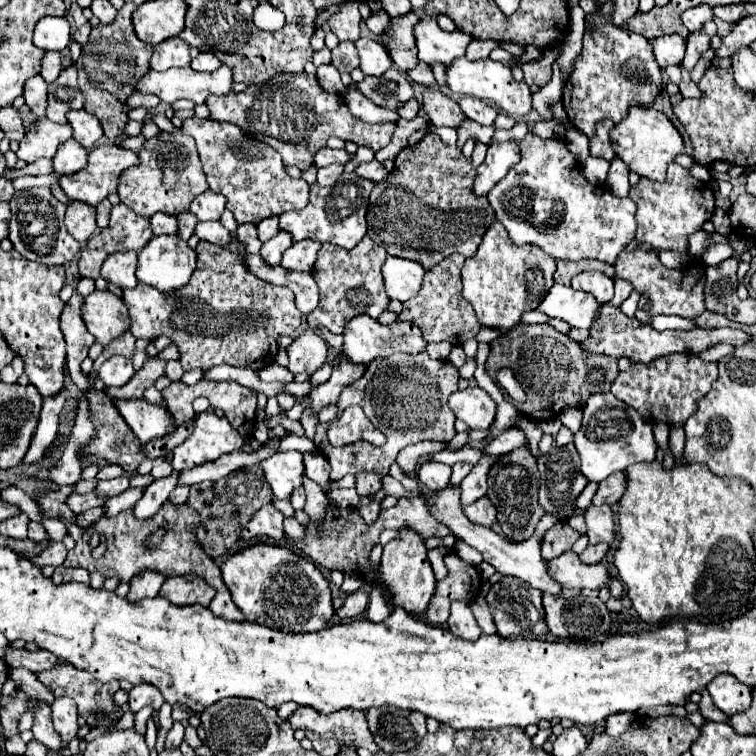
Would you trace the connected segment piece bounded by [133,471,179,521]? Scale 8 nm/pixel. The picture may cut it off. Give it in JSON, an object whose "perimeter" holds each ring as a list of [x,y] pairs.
{"perimeter":[[[175,471],[171,477],[153,481],[153,483],[145,489],[143,497],[135,503],[135,507],[133,507],[133,517],[135,517],[135,519],[141,519],[141,521],[153,517],[153,515],[161,509],[161,505],[169,499],[169,493],[177,487],[177,485],[175,485],[175,477],[177,477],[177,475],[179,475],[179,473]]]}

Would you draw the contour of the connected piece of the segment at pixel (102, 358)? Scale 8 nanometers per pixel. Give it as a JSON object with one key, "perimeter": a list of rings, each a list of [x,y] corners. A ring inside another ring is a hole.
{"perimeter":[[[127,331],[125,337],[119,337],[115,341],[111,341],[109,347],[103,349],[103,353],[93,361],[93,371],[97,372],[99,367],[111,357],[111,355],[125,355],[125,357],[133,357],[133,351],[135,351],[135,337]]]}

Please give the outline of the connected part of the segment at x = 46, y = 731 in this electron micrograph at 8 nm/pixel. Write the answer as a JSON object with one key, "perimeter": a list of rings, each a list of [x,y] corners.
{"perimeter":[[[31,699],[29,709],[35,709],[35,721],[33,721],[33,727],[31,727],[35,739],[39,743],[43,743],[49,751],[63,751],[65,749],[63,739],[51,725],[51,709],[49,709],[49,705],[37,707],[35,701]]]}

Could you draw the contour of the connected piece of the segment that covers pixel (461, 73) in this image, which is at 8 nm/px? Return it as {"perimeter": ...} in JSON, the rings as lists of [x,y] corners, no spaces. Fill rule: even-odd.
{"perimeter":[[[459,57],[459,61],[453,61],[447,67],[447,85],[449,85],[451,91],[457,91],[461,95],[491,101],[497,109],[501,109],[503,113],[507,113],[515,119],[521,119],[525,115],[529,115],[529,111],[533,109],[529,85],[525,81],[515,81],[509,67],[505,67],[503,63],[491,61],[491,59],[467,61],[465,57]]]}

